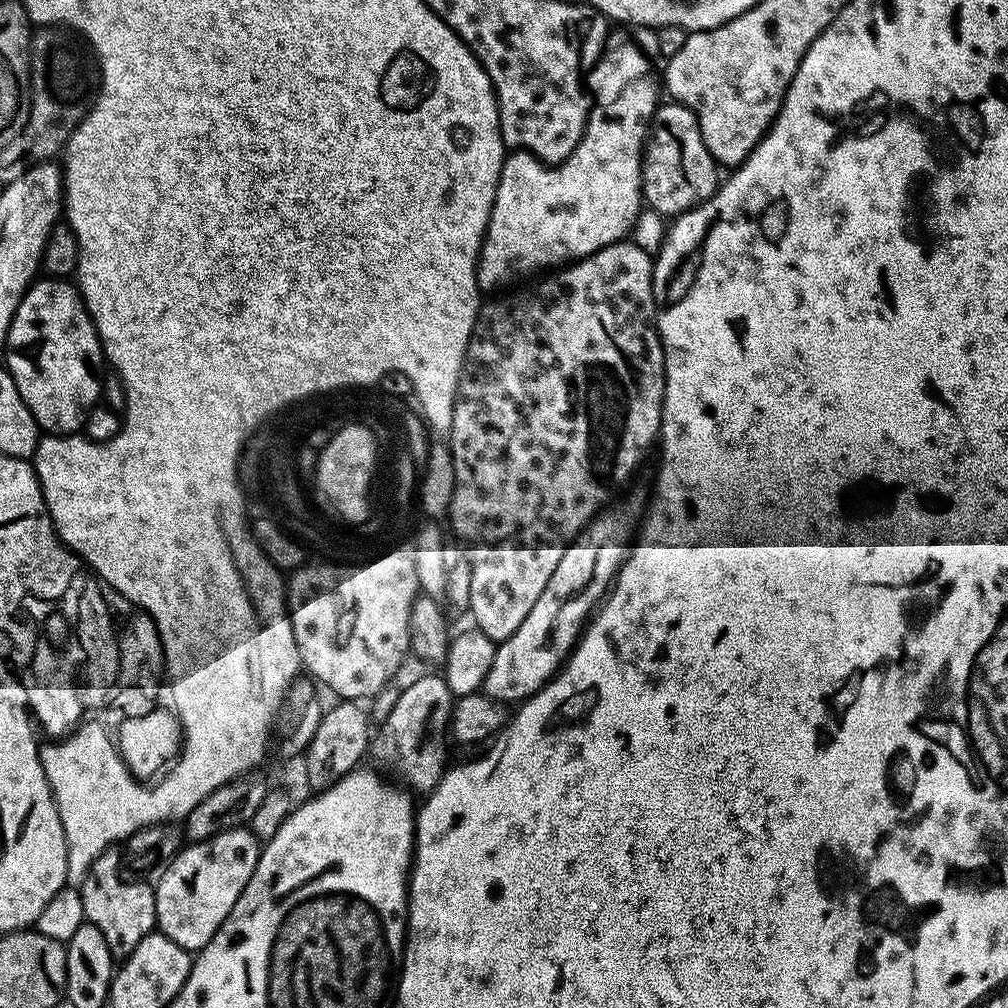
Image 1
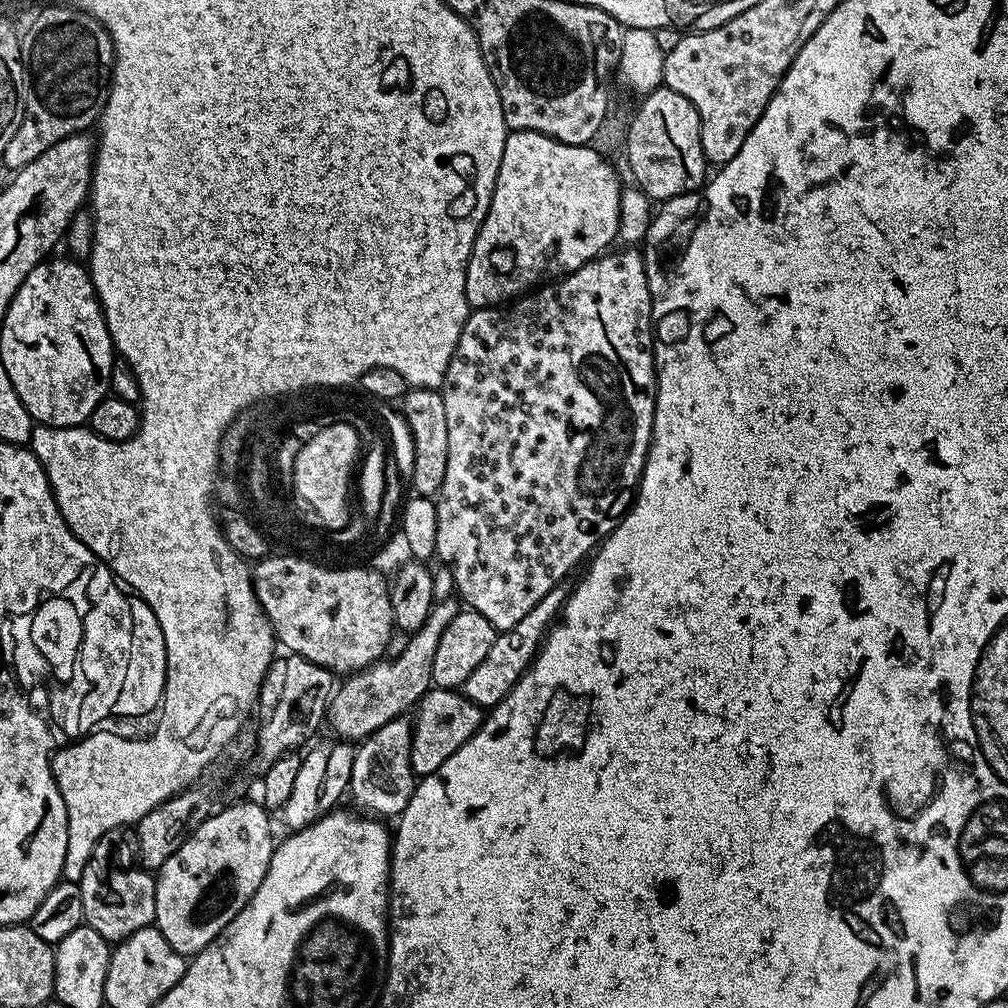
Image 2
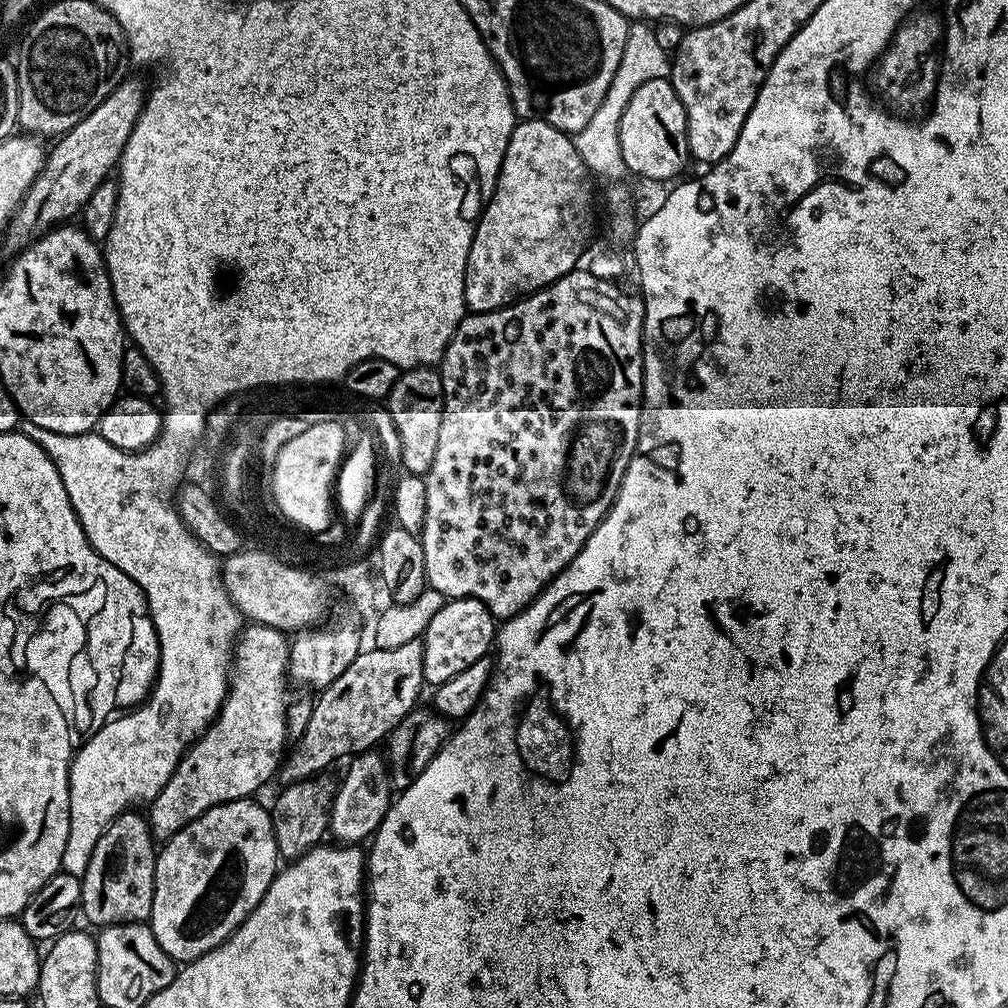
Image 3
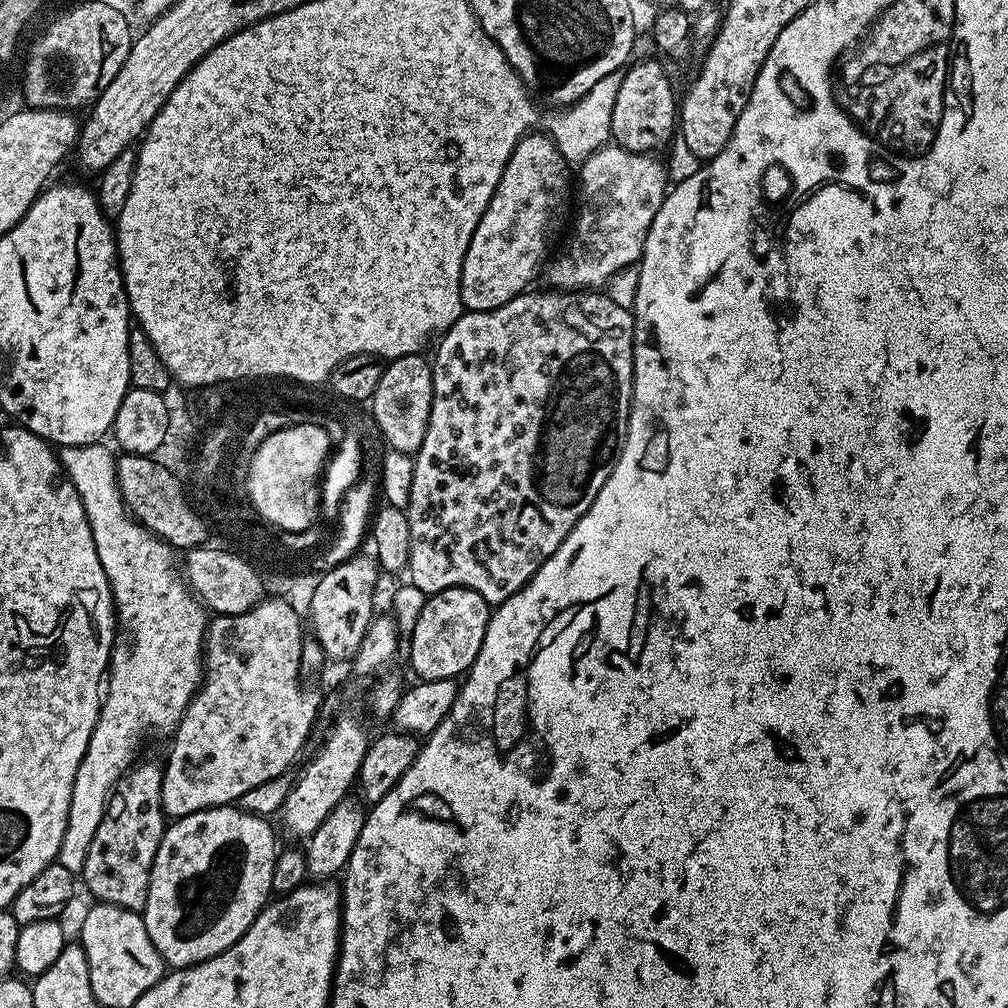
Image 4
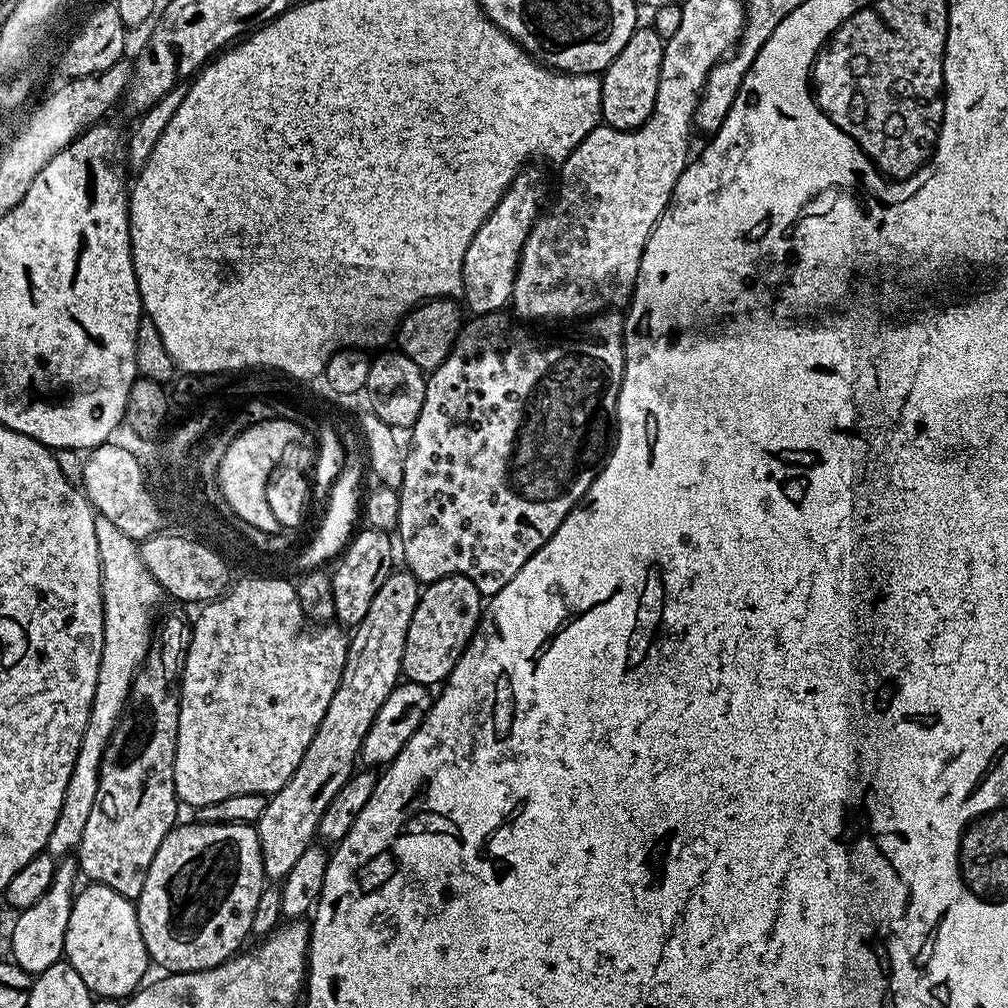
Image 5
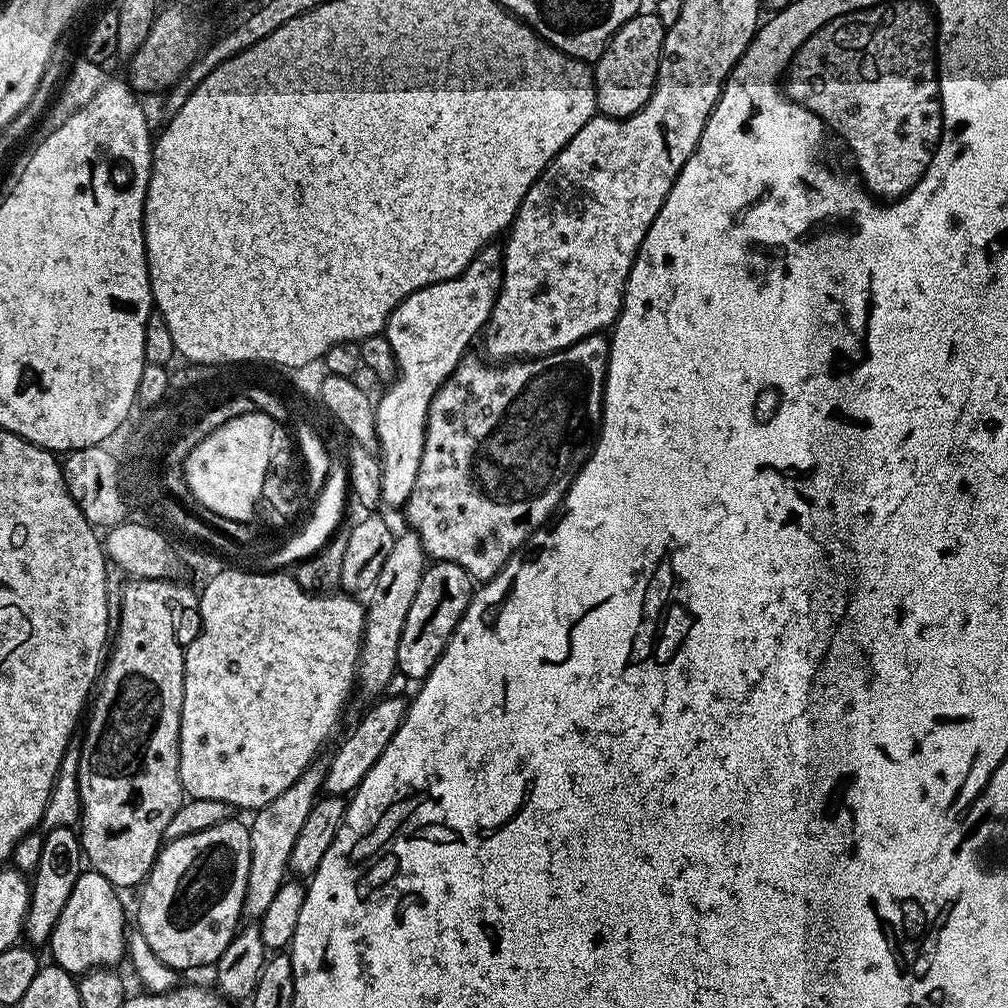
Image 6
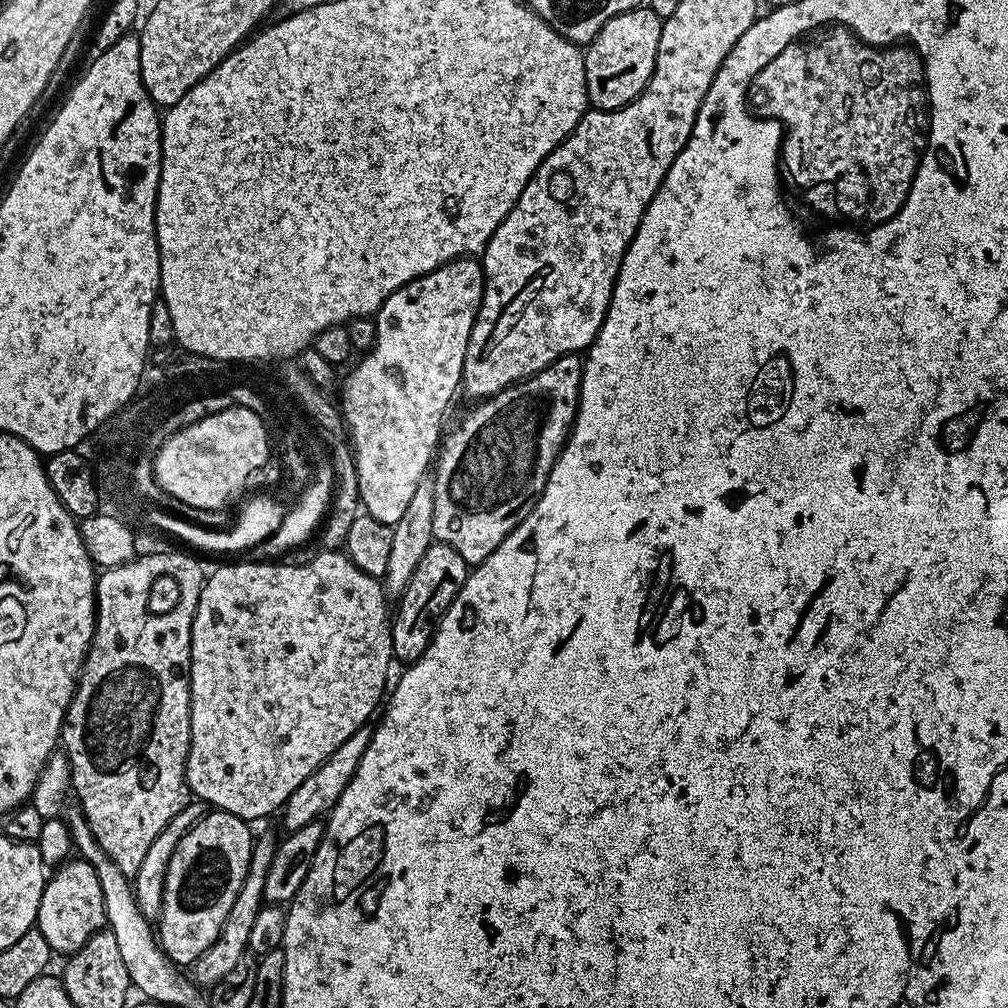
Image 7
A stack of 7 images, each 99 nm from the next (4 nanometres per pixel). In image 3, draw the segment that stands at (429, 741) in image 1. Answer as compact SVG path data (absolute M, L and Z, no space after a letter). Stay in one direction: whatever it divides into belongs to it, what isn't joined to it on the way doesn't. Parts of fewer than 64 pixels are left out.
M369 750L353 755L347 761L348 769L344 772L344 777L341 778L340 784L335 789L332 797L332 810L328 813L328 832L333 841L339 842L344 846L360 846L375 833L377 826L382 822L382 818L388 812L390 803L390 781L386 771L385 761L382 759L379 751Z

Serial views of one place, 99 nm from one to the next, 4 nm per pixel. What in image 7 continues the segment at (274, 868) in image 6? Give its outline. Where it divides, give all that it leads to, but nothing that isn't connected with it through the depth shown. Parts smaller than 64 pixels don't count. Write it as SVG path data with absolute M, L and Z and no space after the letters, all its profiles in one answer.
M260 836L255 837L252 846L252 857L246 870L246 878L242 882L242 890L238 890L238 898L234 898L234 906L230 906L230 914L226 914L226 922L222 922L222 930L218 938L197 958L196 963L191 965L190 972L197 984L211 986L222 982L234 966L238 966L238 958L242 958L248 952L250 942L250 930L254 927L254 918L258 918L260 909L265 907L266 901L264 891L266 890L266 870L270 870L270 862L276 853L277 837Z

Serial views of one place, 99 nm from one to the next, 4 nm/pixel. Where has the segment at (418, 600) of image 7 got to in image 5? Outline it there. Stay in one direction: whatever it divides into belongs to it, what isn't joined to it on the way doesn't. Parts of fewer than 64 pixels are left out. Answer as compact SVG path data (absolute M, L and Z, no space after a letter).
M447 576L427 585L420 593L414 618L410 618L410 630L406 630L406 650L400 663L403 679L429 686L443 685L472 641L481 611L482 597L470 578Z

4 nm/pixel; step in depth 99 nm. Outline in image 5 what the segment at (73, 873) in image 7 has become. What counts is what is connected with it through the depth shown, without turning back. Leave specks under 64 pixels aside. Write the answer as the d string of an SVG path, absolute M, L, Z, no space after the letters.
M91 882L85 883L85 888L82 887L75 893L72 901L72 909L70 910L70 920L66 927L65 948L63 959L68 961L70 966L74 966L74 970L78 970L78 974L82 977L82 982L86 982L86 986L92 991L93 997L99 998L108 996L112 1000L120 1000L127 998L137 991L145 983L148 968L150 969L150 961L148 958L148 951L146 950L146 942L142 942L142 930L138 926L138 914L136 913L135 903L127 900L122 894L118 894L118 890L110 890L110 886L102 886L101 884L93 884Z

